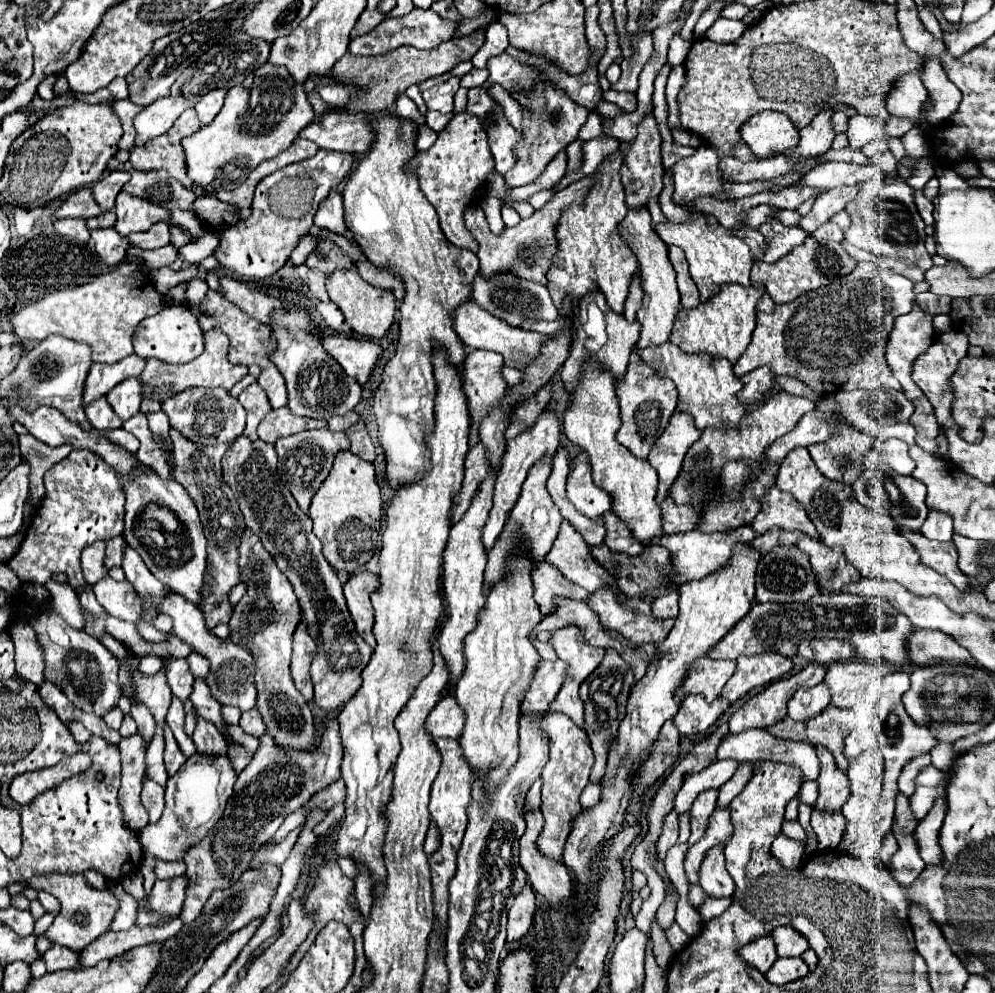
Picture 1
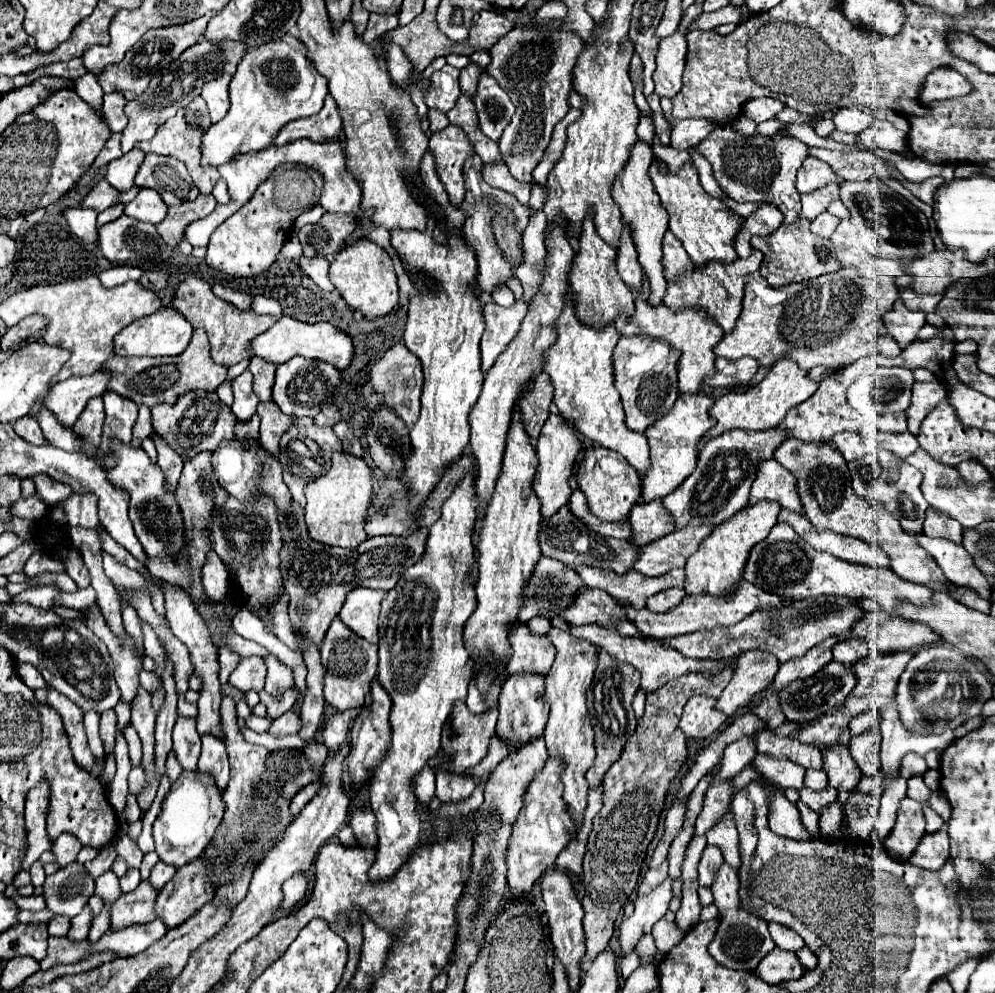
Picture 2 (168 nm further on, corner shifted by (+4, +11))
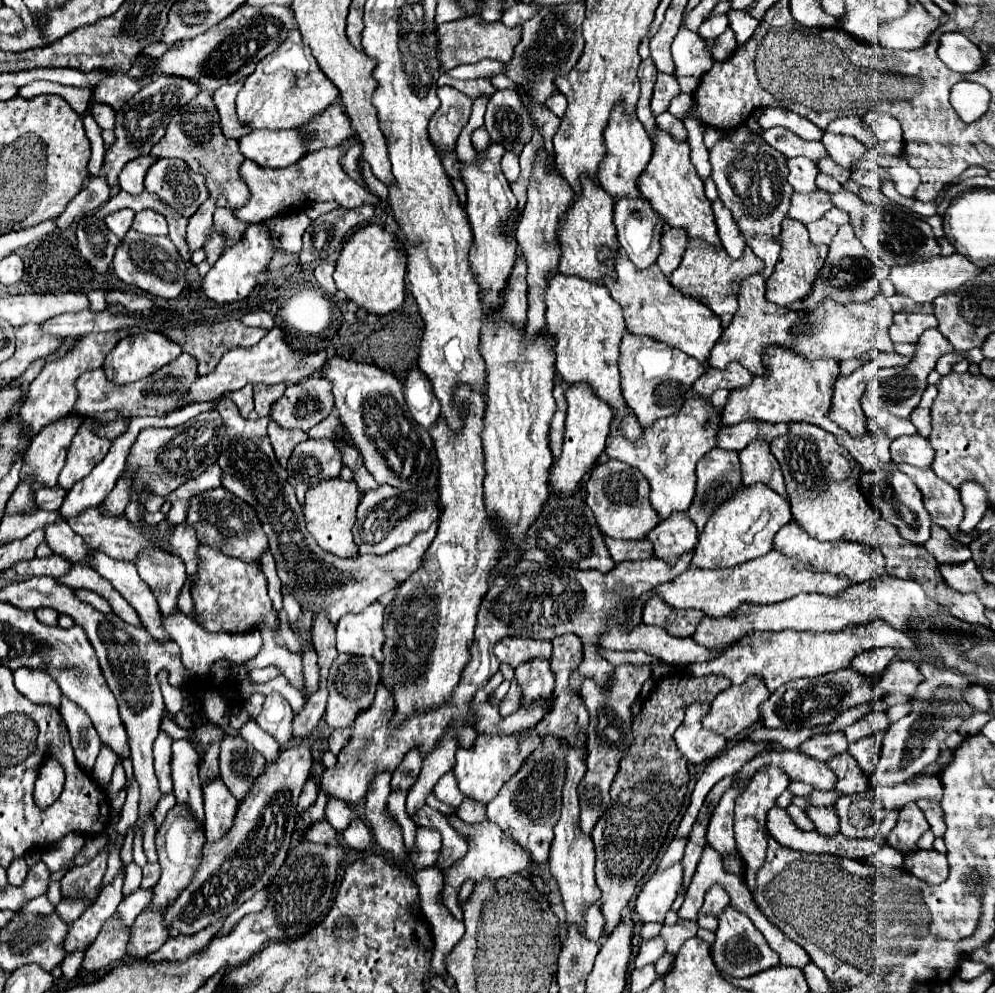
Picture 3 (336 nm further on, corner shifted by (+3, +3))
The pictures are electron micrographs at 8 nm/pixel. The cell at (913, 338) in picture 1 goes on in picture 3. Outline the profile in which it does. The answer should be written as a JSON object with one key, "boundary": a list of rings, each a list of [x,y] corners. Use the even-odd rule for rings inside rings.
{"boundary":[[[933,303],[917,305],[913,311],[895,313],[893,325],[889,327],[889,335],[893,343],[917,343],[925,329],[937,327],[937,319],[933,313]]]}

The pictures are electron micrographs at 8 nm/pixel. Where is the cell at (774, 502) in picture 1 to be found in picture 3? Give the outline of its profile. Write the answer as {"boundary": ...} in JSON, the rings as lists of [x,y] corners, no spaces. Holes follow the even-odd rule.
{"boundary":[[[753,439],[749,447],[739,451],[739,463],[741,463],[741,475],[743,475],[745,485],[765,483],[781,497],[787,497],[785,481],[783,481],[777,459],[773,459],[769,451],[769,443],[761,439]]]}

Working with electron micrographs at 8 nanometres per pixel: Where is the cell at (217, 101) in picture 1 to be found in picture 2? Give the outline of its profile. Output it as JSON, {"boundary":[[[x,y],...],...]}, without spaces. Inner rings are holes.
{"boundary":[[[220,75],[212,81],[208,81],[204,87],[202,87],[202,99],[206,101],[208,109],[210,109],[210,119],[212,123],[220,121],[228,107],[230,107],[230,101],[228,101],[228,83],[230,83],[230,75]]]}

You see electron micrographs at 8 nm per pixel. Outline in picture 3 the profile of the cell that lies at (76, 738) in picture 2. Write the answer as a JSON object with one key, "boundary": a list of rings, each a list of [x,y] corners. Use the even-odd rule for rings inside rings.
{"boundary":[[[19,667],[13,671],[15,687],[21,695],[25,695],[33,703],[49,703],[53,707],[59,707],[61,701],[61,689],[57,687],[57,681],[47,671],[31,669],[31,667]]]}

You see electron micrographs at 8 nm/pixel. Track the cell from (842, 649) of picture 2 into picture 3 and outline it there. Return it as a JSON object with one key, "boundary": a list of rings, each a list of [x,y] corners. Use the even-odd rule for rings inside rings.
{"boundary":[[[881,647],[881,649],[871,649],[871,651],[863,651],[861,655],[857,655],[853,659],[853,669],[867,675],[867,677],[875,677],[875,675],[883,675],[887,665],[897,657],[897,649],[893,647]]]}

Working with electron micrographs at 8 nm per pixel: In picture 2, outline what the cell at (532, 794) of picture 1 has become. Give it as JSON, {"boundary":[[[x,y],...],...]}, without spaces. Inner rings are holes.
{"boundary":[[[538,739],[536,743],[528,743],[526,747],[510,753],[490,775],[488,783],[486,783],[486,789],[484,789],[484,803],[482,803],[482,809],[488,809],[492,807],[492,811],[496,811],[500,815],[502,821],[508,821],[508,823],[514,823],[518,819],[518,813],[522,809],[522,797],[524,797],[524,791],[528,789],[528,783],[534,779],[534,775],[544,767],[548,759],[548,751],[546,751],[546,745],[544,745],[544,739]]]}

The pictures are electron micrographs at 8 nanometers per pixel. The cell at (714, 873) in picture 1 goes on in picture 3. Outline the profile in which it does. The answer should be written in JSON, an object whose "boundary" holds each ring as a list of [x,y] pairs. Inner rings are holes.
{"boundary":[[[731,905],[719,917],[717,939],[715,939],[711,955],[713,955],[713,961],[717,963],[717,967],[721,967],[721,971],[729,973],[731,977],[751,977],[751,975],[755,975],[759,971],[765,971],[765,969],[775,967],[775,965],[781,963],[779,955],[775,951],[771,951],[771,947],[767,945],[763,935],[755,929],[751,919],[747,915],[743,915],[743,913],[739,913]]]}

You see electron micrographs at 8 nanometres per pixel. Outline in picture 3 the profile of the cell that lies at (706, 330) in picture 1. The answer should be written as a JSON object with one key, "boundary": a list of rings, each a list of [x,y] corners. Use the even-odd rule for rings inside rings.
{"boundary":[[[689,239],[683,261],[671,273],[669,281],[681,293],[695,297],[705,307],[709,307],[713,313],[717,313],[723,327],[727,327],[731,323],[729,319],[737,311],[737,289],[739,289],[741,279],[745,279],[745,277],[749,277],[761,269],[763,269],[763,261],[753,253],[751,247],[745,247],[741,259],[731,259],[725,249],[709,247],[709,243],[701,243],[701,239]]]}

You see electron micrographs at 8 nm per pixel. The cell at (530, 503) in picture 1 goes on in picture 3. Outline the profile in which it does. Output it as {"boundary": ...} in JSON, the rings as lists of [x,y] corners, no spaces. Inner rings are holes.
{"boundary":[[[589,383],[569,385],[565,391],[565,397],[569,401],[569,409],[567,409],[567,421],[565,421],[567,431],[563,441],[563,453],[549,471],[549,487],[553,491],[559,491],[559,495],[573,493],[577,489],[577,483],[587,473],[587,469],[591,469],[597,457],[605,451],[605,439],[609,435],[609,425],[613,419],[613,409],[603,399],[597,399],[597,395],[593,395],[593,389],[589,387]]]}

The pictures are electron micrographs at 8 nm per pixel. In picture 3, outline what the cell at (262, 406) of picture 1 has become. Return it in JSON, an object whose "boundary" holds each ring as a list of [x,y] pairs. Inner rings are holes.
{"boundary":[[[245,385],[241,391],[233,391],[227,397],[239,407],[239,411],[245,419],[259,419],[257,411],[253,409],[253,387]]]}

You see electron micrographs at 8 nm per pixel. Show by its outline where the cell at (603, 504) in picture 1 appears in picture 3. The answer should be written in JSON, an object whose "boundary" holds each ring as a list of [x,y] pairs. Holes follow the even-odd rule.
{"boundary":[[[609,459],[605,465],[597,465],[587,481],[587,505],[591,507],[597,525],[603,535],[613,539],[639,541],[649,535],[649,531],[661,521],[657,511],[649,503],[649,483],[635,469],[621,461]]]}

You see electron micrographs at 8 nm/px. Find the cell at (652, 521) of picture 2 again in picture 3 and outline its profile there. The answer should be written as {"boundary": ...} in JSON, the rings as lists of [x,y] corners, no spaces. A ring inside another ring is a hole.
{"boundary":[[[673,513],[669,519],[661,521],[661,523],[649,533],[647,539],[653,543],[655,555],[657,555],[659,559],[663,559],[663,561],[667,561],[667,563],[673,565],[675,559],[679,559],[683,553],[689,553],[689,551],[695,549],[695,545],[697,545],[697,527],[695,527],[695,523],[693,523],[685,513]]]}

